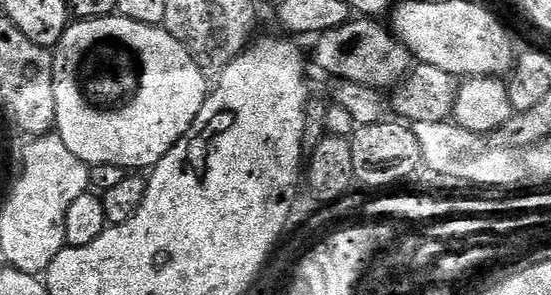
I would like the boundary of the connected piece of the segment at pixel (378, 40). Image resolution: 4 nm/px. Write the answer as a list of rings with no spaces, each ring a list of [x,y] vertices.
[[[348,20],[344,26],[338,26],[332,30],[326,30],[314,39],[315,62],[327,74],[332,74],[335,80],[356,82],[362,86],[374,86],[376,88],[391,88],[400,80],[407,77],[413,66],[411,53],[394,38],[386,25],[378,26],[375,20]]]

